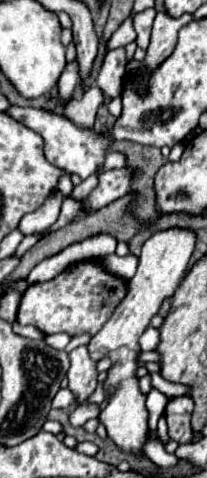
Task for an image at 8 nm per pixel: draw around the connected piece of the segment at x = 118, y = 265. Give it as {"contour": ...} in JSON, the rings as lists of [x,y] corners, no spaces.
{"contour":[[[107,255],[107,257],[101,257],[101,259],[97,259],[97,261],[101,263],[101,267],[103,267],[107,273],[111,273],[111,275],[115,275],[115,277],[121,277],[121,279],[125,279],[125,281],[129,281],[129,279],[135,275],[137,263],[139,263],[135,255],[125,255],[125,257]]]}

